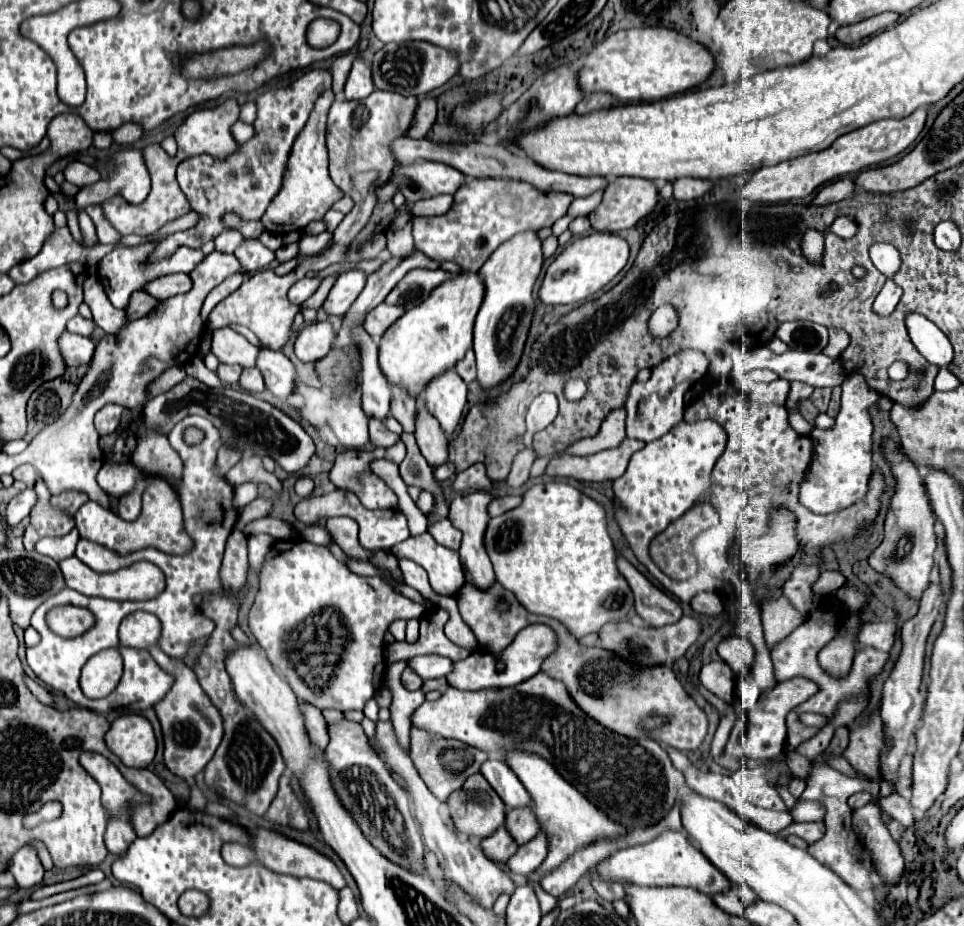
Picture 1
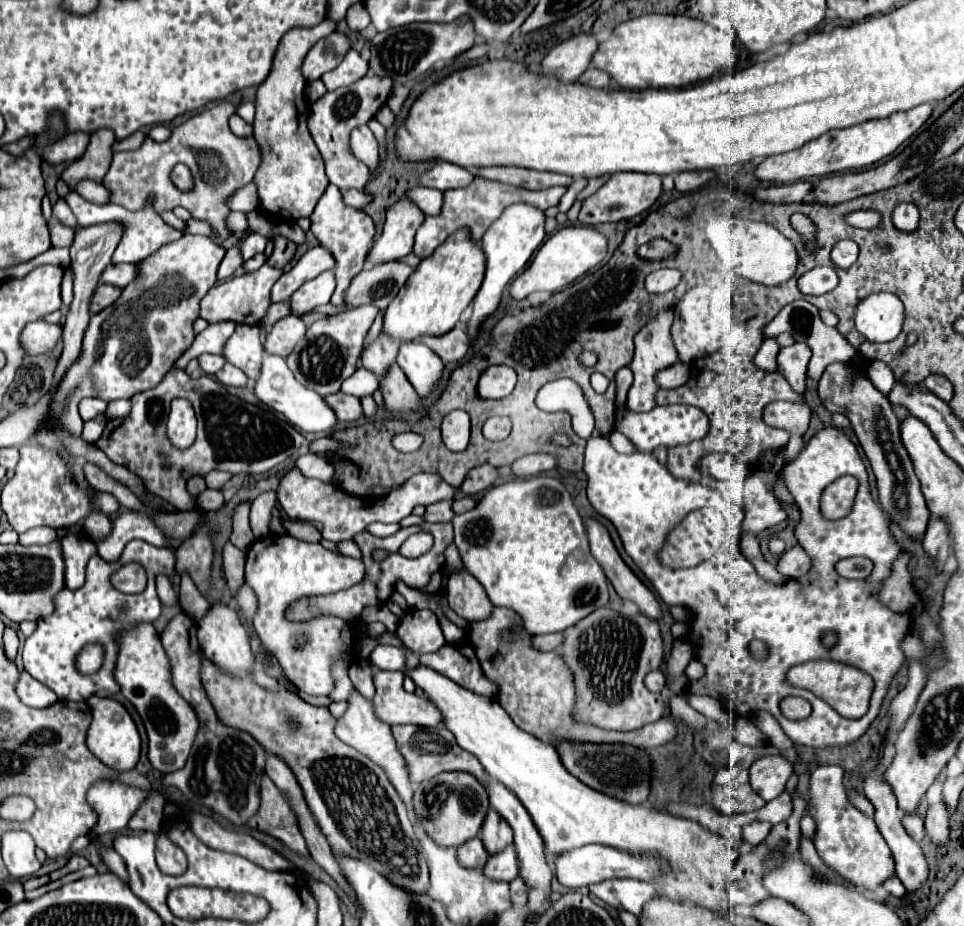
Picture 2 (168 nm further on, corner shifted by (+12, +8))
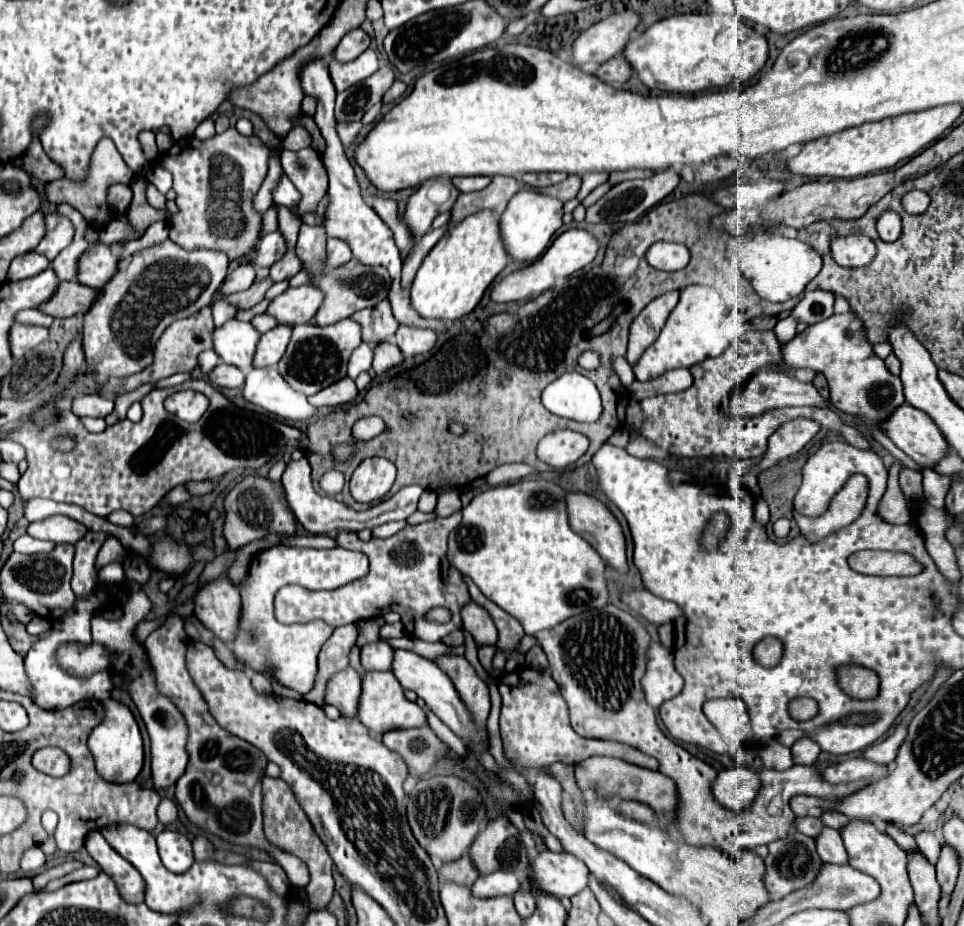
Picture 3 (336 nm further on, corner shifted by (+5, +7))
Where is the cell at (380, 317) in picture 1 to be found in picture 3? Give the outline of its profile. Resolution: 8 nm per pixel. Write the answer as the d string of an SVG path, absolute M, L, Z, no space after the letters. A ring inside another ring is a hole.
M341 319L327 327L297 325L293 329L285 355L277 363L277 371L293 389L305 395L313 395L347 375L347 361L359 343L361 343L361 329L359 323L355 323L353 319Z

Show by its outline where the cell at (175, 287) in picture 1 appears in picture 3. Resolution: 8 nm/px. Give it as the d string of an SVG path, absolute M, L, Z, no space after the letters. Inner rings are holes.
M93 241L77 261L75 281L99 289L105 285L105 281L109 281L115 275L115 265L117 265L115 253L107 245Z

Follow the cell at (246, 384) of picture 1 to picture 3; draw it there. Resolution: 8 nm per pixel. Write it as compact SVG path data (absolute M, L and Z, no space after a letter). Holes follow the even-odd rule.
M221 363L209 373L209 381L215 387L241 387L243 385L243 373L241 373L241 369L233 367L233 365Z

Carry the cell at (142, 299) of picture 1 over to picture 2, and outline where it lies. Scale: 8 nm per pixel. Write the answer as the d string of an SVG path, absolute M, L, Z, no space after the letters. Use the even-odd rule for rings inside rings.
M100 284L96 288L96 296L92 296L92 304L90 304L90 312L92 314L98 314L102 312L104 308L112 306L122 294L122 288L116 288L116 286L110 286L110 284Z

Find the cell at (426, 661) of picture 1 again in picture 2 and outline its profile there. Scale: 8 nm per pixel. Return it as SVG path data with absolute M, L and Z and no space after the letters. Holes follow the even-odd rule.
M378 644L374 648L374 652L370 654L372 666L374 668L382 668L382 670L404 670L406 668L406 648L398 648L398 646L386 646L386 644Z

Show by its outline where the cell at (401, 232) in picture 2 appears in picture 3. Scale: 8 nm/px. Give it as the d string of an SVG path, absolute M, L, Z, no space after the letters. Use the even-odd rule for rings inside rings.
M437 177L425 181L409 199L405 221L413 237L421 237L431 227L439 213L449 213L459 197L459 189L447 177Z

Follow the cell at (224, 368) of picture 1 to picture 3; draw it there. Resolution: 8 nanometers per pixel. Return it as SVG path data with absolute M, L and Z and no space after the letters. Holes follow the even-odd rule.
M203 351L199 355L199 367L203 373L209 373L217 363L219 363L219 355L215 351Z

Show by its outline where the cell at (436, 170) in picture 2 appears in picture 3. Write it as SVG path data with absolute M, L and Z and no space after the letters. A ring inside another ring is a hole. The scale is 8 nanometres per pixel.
M455 177L451 179L453 185L461 191L461 193L469 193L469 191L481 191L491 183L491 177Z

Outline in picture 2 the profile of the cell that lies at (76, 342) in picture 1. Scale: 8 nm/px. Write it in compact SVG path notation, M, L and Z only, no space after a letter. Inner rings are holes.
M44 320L28 324L28 328L22 332L22 346L32 356L50 352L58 340L62 340L62 326L48 324Z

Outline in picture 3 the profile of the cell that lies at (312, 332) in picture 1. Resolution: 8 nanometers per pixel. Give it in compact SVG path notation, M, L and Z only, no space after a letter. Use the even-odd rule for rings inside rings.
M277 325L275 329L263 333L261 339L259 339L259 343L257 343L257 351L253 355L253 367L275 365L283 357L285 349L289 345L291 331L293 331L293 327Z

